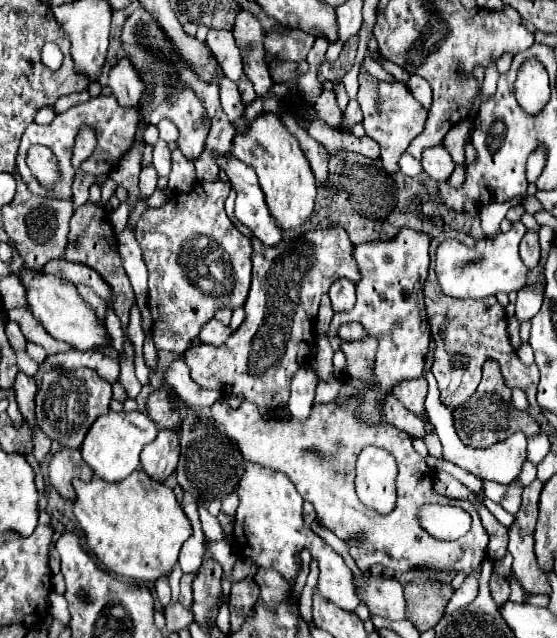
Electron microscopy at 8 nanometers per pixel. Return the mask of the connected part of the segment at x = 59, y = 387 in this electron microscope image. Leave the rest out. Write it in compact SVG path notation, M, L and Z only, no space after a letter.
M53 368L45 372L41 388L35 396L37 422L51 440L57 440L65 448L79 448L93 420L109 412L111 396L111 384L107 380L101 380L101 376L97 376L97 372L91 372L91 368L79 368L73 374L65 374L65 370L61 368Z

